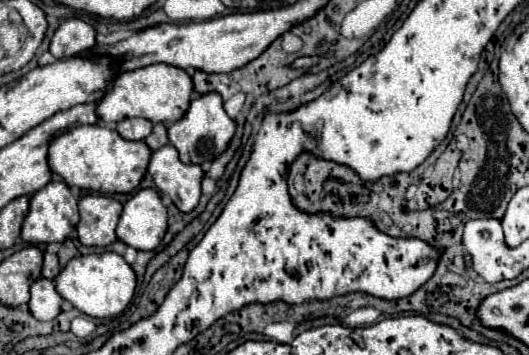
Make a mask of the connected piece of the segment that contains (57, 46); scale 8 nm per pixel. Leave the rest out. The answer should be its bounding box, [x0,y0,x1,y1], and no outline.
[49,18,95,58]

